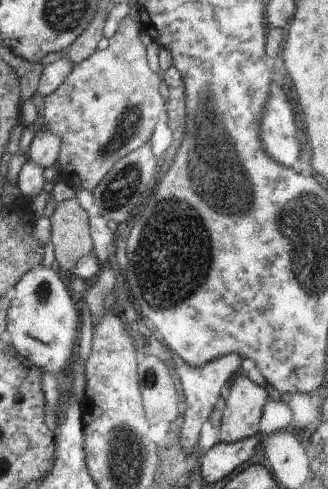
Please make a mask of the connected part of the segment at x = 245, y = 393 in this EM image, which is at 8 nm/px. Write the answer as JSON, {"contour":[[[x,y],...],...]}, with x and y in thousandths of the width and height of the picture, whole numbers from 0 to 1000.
{"contour":[[[735,761],[707,773],[698,791],[701,808],[686,818],[692,838],[671,871],[668,900],[677,906],[774,894],[793,881],[802,830],[823,816],[805,791],[774,785]]]}

